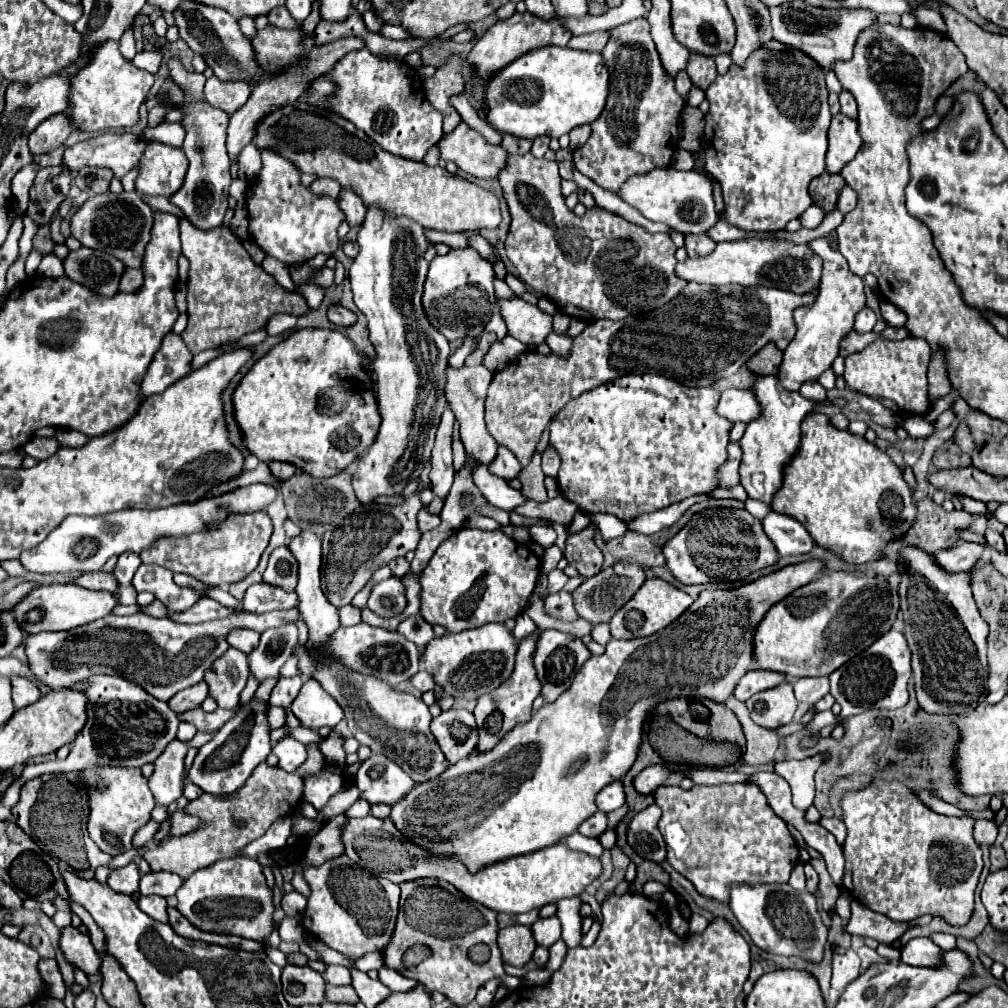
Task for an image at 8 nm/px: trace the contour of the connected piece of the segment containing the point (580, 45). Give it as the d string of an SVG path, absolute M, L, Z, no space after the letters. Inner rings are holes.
M592 32L592 34L582 34L574 36L568 42L568 48L576 50L588 50L588 52L602 52L606 42L610 40L610 32Z

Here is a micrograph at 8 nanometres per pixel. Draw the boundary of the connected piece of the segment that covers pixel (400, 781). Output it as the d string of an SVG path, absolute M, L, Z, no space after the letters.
M372 754L356 772L356 786L370 804L396 804L414 786L414 780L384 754Z

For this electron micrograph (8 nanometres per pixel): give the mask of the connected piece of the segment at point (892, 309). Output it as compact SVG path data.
M881 299L879 303L882 318L889 326L902 327L906 322L906 314L898 310L893 304L887 300Z

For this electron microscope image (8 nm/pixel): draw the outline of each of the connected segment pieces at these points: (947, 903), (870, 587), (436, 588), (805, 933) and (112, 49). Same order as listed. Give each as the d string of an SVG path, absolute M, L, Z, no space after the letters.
M874 780L858 792L848 792L842 800L842 810L848 826L848 836L842 846L846 858L844 888L854 900L892 920L914 920L924 914L940 916L952 926L964 926L970 920L974 912L974 890L982 872L982 852L972 838L974 818L940 816L926 808L900 782L882 780Z
M824 572L822 578L798 588L764 614L752 640L756 660L750 670L780 672L788 680L830 676L892 628L898 606L898 594L884 578L856 576L852 572Z
M462 528L446 538L432 560L420 574L420 616L428 624L440 624L448 632L462 632L468 628L480 628L488 622L506 622L524 612L528 598L536 586L540 572L540 560L522 544L514 542L500 530Z
M790 884L732 886L730 910L760 950L778 956L800 956L814 964L822 962L828 928L818 914L818 904L812 894L798 892Z
M108 40L94 50L92 60L72 78L70 88L70 120L82 132L102 132L108 128L130 128L138 122L138 108L146 100L154 76L138 70L132 62L124 60L118 44Z

